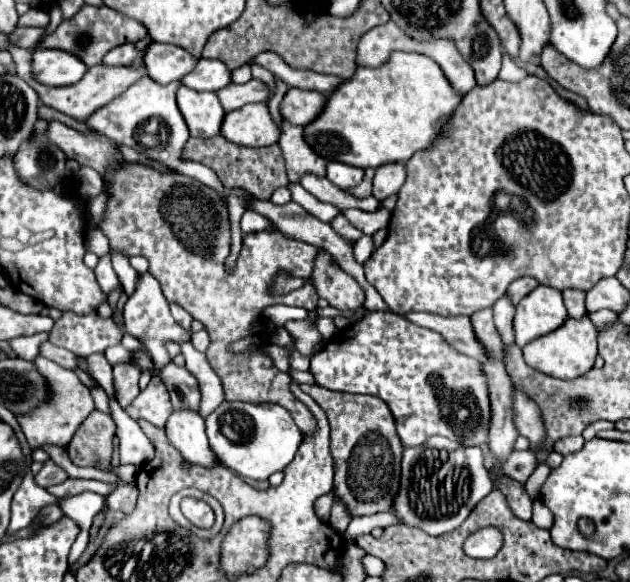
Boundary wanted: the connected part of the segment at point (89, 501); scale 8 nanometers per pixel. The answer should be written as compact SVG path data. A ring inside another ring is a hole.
M84 492L84 494L72 496L72 498L60 500L62 512L80 524L80 534L78 534L78 538L70 550L70 556L68 556L70 564L78 562L78 558L82 556L82 552L88 544L92 518L98 514L98 510L102 510L102 506L104 506L104 498L100 494L94 494L94 492Z

